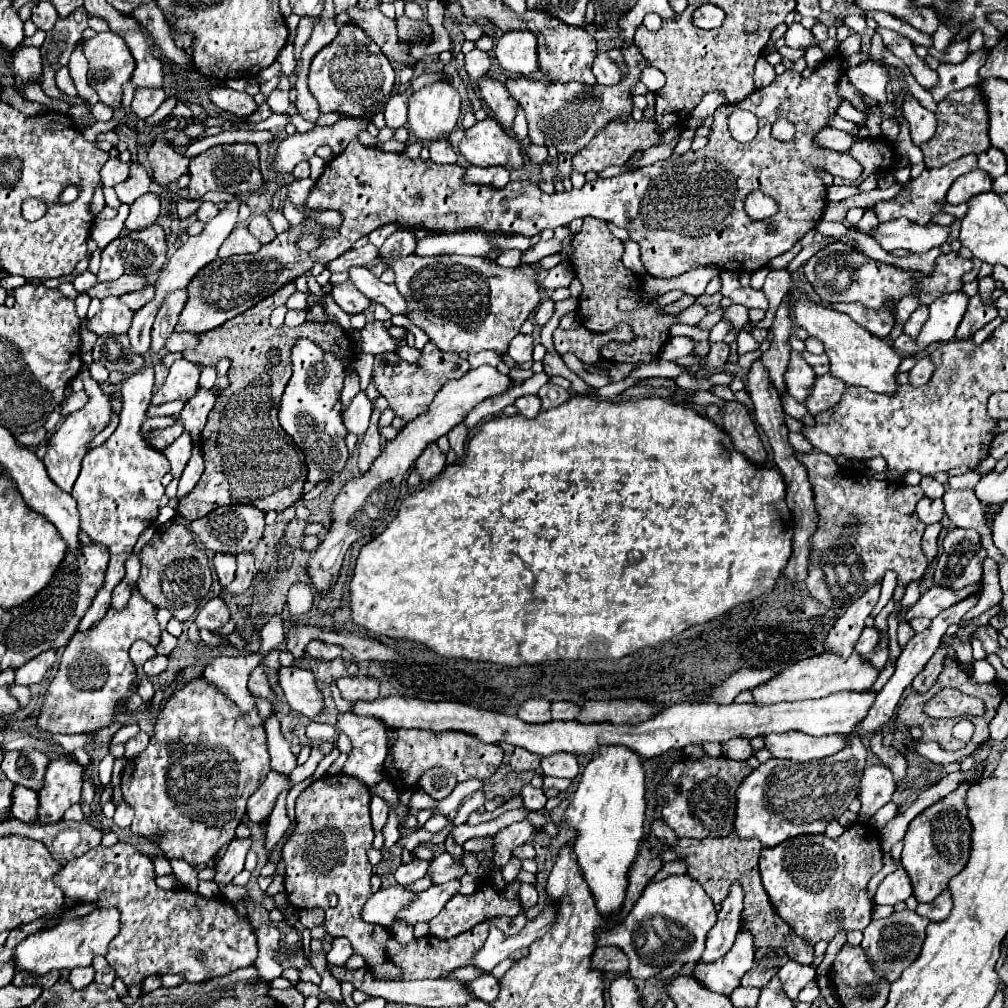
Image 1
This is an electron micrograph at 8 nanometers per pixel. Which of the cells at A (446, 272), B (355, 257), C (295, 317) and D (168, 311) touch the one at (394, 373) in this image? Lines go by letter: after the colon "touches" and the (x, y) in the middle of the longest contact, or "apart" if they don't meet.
A: touches (443, 350)
B: apart
C: apart
D: apart

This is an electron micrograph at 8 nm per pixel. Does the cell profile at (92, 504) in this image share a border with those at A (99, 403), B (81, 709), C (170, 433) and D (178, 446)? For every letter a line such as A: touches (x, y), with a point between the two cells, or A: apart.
A: touches (79, 472)
B: touches (94, 623)
C: touches (153, 446)
D: touches (168, 460)

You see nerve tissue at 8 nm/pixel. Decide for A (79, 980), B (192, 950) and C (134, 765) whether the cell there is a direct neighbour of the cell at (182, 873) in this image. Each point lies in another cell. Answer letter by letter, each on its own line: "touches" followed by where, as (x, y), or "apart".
A: apart
B: touches (189, 889)
C: touches (188, 862)

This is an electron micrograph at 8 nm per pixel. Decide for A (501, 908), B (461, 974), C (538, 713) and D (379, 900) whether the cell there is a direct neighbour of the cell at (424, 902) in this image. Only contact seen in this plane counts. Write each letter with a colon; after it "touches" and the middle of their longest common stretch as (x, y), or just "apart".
A: touches (442, 907)
B: apart
C: apart
D: touches (405, 907)

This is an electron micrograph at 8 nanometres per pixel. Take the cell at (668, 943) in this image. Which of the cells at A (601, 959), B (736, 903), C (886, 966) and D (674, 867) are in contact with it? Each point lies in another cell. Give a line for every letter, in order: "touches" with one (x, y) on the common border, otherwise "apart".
A: touches (618, 948)
B: touches (707, 936)
C: apart
D: touches (669, 876)

